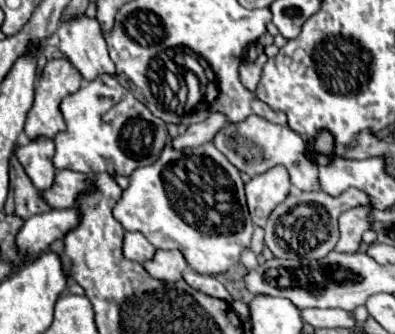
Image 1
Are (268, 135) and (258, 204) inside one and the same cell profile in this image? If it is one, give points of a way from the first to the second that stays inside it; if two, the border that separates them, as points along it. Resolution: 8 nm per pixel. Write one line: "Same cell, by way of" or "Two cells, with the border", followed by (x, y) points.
Two cells, with the border (251, 178), (265, 173), (276, 165), (283, 165), (288, 169), (290, 181), (292, 182), (289, 195)

